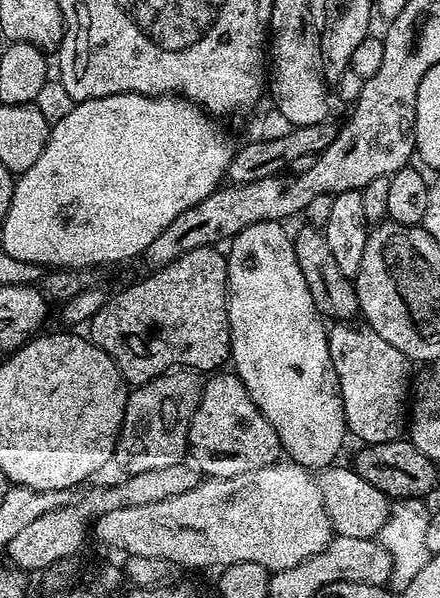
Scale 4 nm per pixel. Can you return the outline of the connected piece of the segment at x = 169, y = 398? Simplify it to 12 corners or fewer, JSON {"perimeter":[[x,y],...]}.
{"perimeter":[[174,369],[129,391],[126,476],[186,458],[203,379]]}

